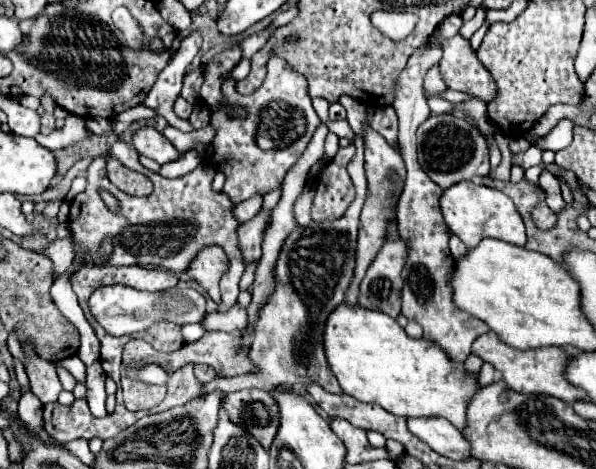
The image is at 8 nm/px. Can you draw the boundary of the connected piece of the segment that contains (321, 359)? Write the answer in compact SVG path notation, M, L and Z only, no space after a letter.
M355 137L357 154L349 164L349 174L357 188L357 198L349 206L347 214L333 222L311 222L307 228L297 228L287 240L277 260L277 290L269 302L261 308L259 322L255 326L255 338L249 350L249 360L257 366L257 372L223 378L217 376L213 382L205 384L207 394L221 390L225 394L243 388L269 390L271 386L285 384L319 384L327 392L343 394L337 378L327 368L327 358L323 352L323 326L329 312L345 300L349 282L353 280L353 266L357 258L357 226L359 214L365 204L367 182L363 168L363 139Z

